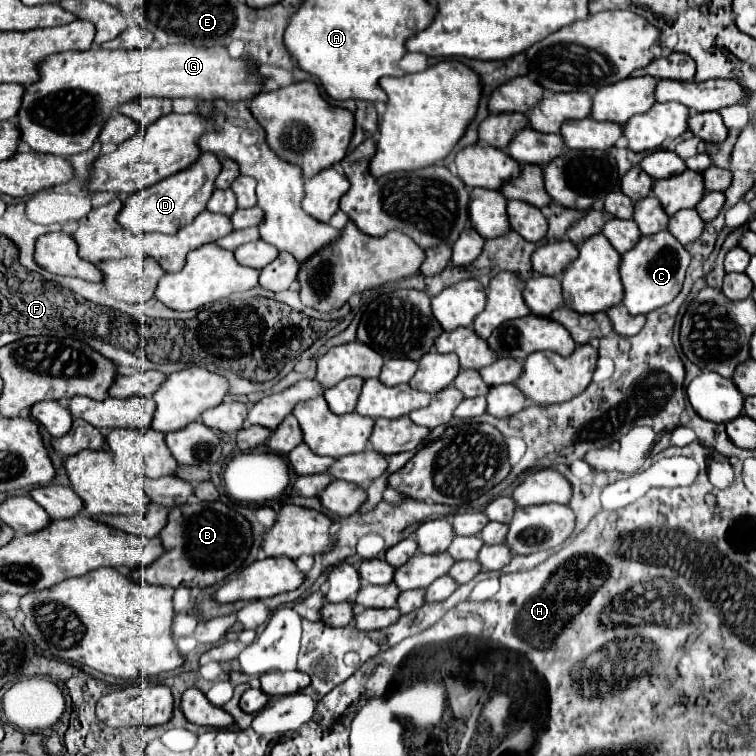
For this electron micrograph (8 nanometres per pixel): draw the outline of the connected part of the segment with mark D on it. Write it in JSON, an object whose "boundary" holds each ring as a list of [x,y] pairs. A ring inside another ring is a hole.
{"boundary":[[[203,152],[203,156],[191,164],[187,170],[181,170],[173,174],[171,178],[161,180],[159,184],[153,184],[145,190],[139,190],[137,194],[131,194],[123,202],[123,210],[119,212],[119,224],[125,230],[131,230],[135,234],[145,232],[163,232],[163,234],[175,234],[183,226],[191,224],[201,210],[205,210],[211,194],[215,192],[215,178],[221,172],[221,162],[215,154]]]}

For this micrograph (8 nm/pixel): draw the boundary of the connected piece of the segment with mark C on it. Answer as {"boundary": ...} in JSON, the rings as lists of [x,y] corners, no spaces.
{"boundary":[[[667,230],[657,232],[653,236],[641,236],[635,248],[623,254],[621,262],[621,280],[625,286],[623,304],[631,314],[647,314],[669,304],[683,288],[683,278],[687,266],[691,262],[691,254],[685,246]]]}

